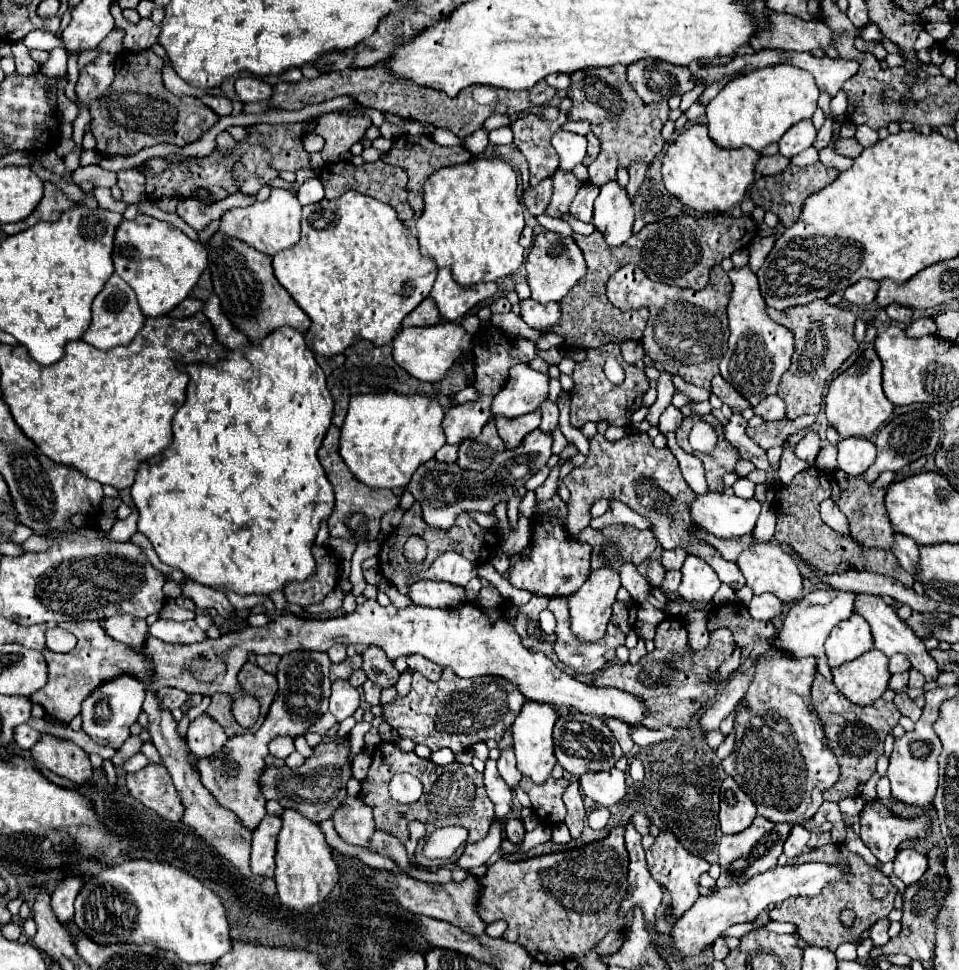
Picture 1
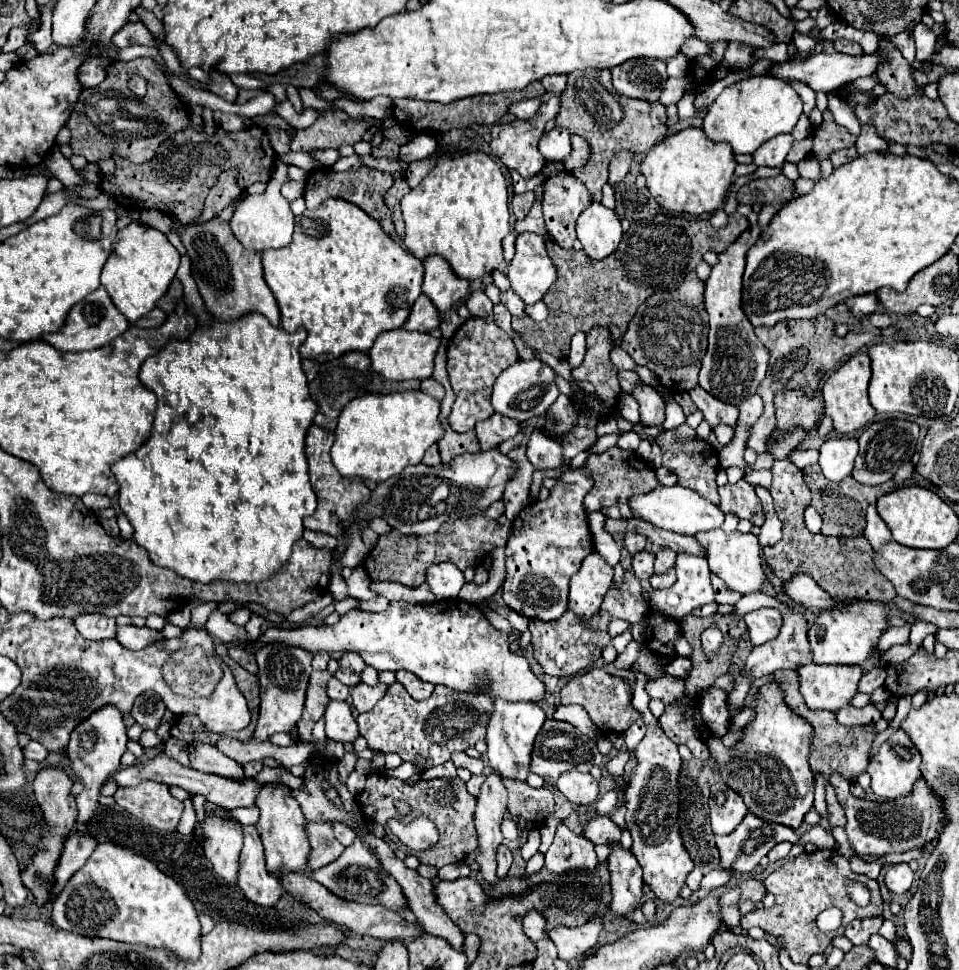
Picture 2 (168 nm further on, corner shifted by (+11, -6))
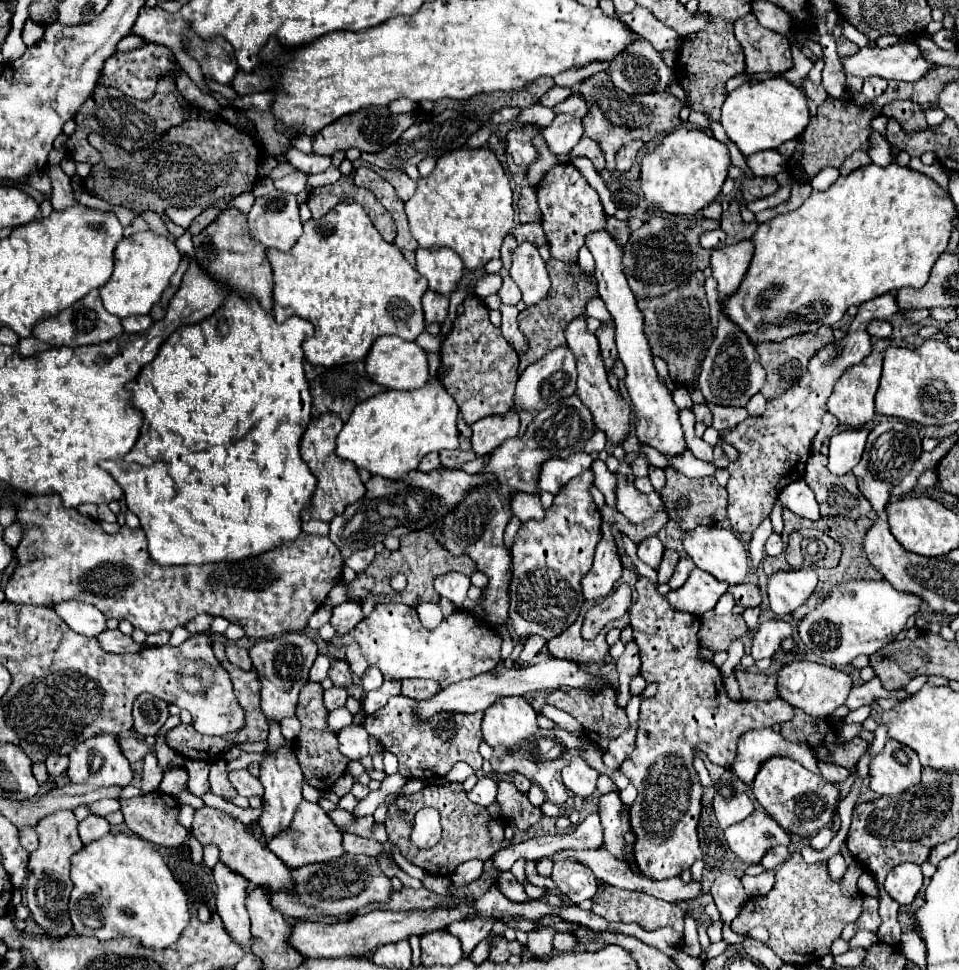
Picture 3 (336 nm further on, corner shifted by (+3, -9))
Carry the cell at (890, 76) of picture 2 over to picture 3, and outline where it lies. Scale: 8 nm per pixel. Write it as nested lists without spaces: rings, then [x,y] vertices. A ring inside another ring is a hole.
[[[891,101],[883,107],[881,111],[885,117],[893,117],[901,123],[901,127],[905,127],[905,131],[921,131],[927,127],[925,121],[925,113],[921,109],[921,105],[913,103],[913,101]]]

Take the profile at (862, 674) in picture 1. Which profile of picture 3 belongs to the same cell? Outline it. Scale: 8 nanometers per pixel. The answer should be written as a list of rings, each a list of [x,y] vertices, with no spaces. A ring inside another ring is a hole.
[[[793,661],[781,667],[777,683],[779,683],[779,697],[791,703],[793,707],[803,709],[811,717],[829,717],[837,707],[841,707],[847,701],[847,695],[853,689],[853,679],[849,673],[811,661]]]

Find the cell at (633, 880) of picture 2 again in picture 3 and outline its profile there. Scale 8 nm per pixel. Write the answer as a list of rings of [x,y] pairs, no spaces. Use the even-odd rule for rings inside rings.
[[[607,793],[601,797],[599,801],[599,813],[601,813],[601,823],[603,823],[603,831],[605,831],[605,843],[603,847],[617,859],[627,861],[627,853],[625,853],[625,831],[631,831],[629,825],[629,817],[621,815],[621,799],[617,793]]]

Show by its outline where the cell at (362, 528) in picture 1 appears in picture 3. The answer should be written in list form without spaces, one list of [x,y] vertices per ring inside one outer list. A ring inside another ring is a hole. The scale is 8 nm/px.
[[[325,413],[317,419],[313,419],[301,439],[301,457],[309,465],[311,473],[317,477],[317,489],[313,497],[313,507],[303,515],[303,521],[327,521],[333,519],[333,515],[341,515],[351,503],[359,501],[365,495],[365,483],[359,477],[357,467],[353,463],[345,463],[335,453],[335,439],[339,431],[343,429],[343,421],[335,413]]]

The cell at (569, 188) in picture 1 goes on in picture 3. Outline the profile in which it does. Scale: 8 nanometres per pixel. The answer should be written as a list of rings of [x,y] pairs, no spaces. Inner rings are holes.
[[[525,223],[525,225],[521,225],[521,227],[517,227],[517,229],[513,231],[513,237],[515,237],[519,243],[529,241],[529,243],[533,243],[533,245],[537,245],[537,247],[541,247],[541,245],[547,243],[547,237],[545,237],[545,231],[543,231],[541,223]]]

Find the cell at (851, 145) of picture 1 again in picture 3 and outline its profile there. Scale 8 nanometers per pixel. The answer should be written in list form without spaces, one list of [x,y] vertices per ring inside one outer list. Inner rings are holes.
[[[855,151],[849,159],[845,159],[845,163],[841,165],[841,175],[849,175],[851,171],[855,171],[855,169],[859,169],[859,167],[863,167],[863,165],[869,165],[871,163],[871,159],[869,159],[869,155],[867,155],[867,151]]]

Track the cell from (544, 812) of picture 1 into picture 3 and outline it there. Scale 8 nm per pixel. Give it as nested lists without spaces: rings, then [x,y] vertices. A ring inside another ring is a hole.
[[[507,779],[499,781],[497,803],[501,807],[501,815],[505,817],[505,821],[509,821],[509,823],[513,821],[513,825],[521,831],[529,829],[531,825],[535,825],[543,819],[543,811],[529,801],[527,793],[517,791],[515,785]]]

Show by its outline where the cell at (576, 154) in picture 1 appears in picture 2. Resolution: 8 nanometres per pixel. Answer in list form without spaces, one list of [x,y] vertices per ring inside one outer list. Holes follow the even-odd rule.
[[[553,128],[551,132],[545,132],[539,140],[539,152],[543,154],[543,158],[561,162],[571,152],[569,136],[571,132],[565,128]]]

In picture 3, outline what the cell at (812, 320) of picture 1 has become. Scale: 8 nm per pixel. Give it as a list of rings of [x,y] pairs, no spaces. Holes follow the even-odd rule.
[[[825,325],[817,333],[799,333],[799,335],[787,337],[781,343],[775,343],[775,341],[763,341],[763,343],[759,343],[757,345],[759,359],[761,359],[761,365],[767,371],[767,381],[765,381],[765,387],[761,389],[761,393],[765,395],[765,399],[775,399],[775,397],[781,397],[783,393],[787,393],[799,381],[799,377],[805,375],[811,357],[817,355],[825,345],[829,345],[833,341],[835,341],[833,331],[831,331],[831,327]]]

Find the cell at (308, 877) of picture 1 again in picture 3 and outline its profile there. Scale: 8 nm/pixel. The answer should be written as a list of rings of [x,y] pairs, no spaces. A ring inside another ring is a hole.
[[[281,749],[281,751],[275,751],[271,757],[267,757],[261,763],[259,781],[265,787],[265,793],[263,793],[263,813],[261,813],[259,825],[263,829],[265,841],[271,841],[273,837],[277,837],[279,833],[283,833],[283,831],[287,831],[291,827],[295,811],[297,811],[299,803],[303,801],[303,795],[301,795],[303,771],[299,767],[299,761],[297,761],[295,753]]]

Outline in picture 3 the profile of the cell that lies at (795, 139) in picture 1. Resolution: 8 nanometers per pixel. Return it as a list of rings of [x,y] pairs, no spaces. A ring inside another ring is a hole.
[[[767,149],[767,151],[759,151],[759,153],[749,155],[747,165],[757,177],[775,177],[781,171],[785,171],[787,161],[777,149]]]

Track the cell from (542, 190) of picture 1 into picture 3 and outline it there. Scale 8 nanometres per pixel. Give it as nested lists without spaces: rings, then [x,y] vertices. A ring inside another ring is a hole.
[[[527,185],[527,187],[521,189],[521,197],[519,197],[517,209],[519,209],[519,221],[521,221],[521,223],[541,221],[541,211],[539,211],[535,187],[529,187],[529,185]]]

